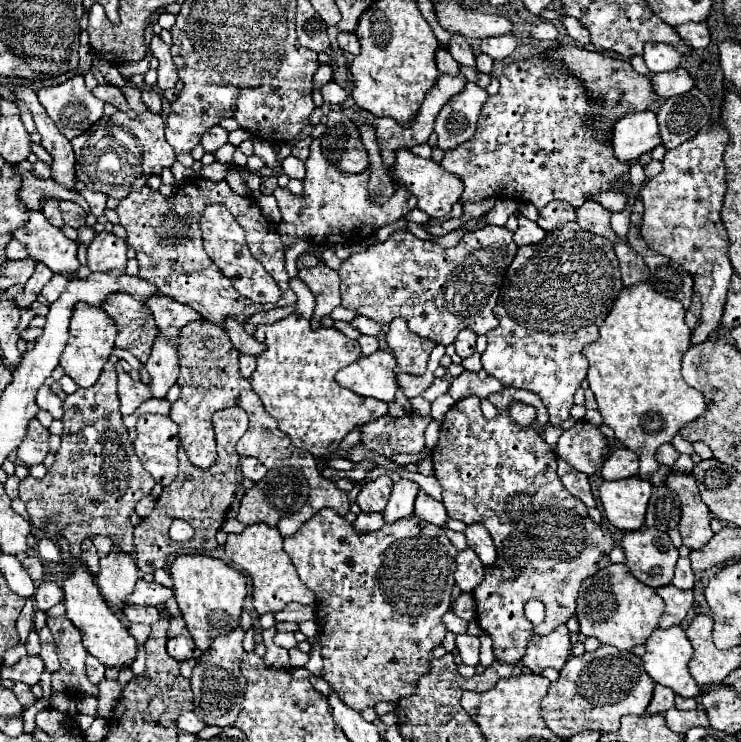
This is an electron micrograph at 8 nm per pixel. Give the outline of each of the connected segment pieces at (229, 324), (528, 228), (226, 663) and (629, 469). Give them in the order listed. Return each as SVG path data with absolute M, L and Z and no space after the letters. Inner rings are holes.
M226 318L224 322L224 328L232 340L232 346L242 352L242 354L252 354L252 356L258 356L262 350L264 350L264 344L260 344L254 336L246 334L246 330L242 328L240 322L236 322L234 318Z
M518 216L518 230L514 232L514 242L518 246L526 246L526 244L538 244L542 242L546 236L546 232L532 220Z
M242 626L230 630L228 634L220 634L214 638L210 648L198 658L198 664L192 672L192 690L196 700L196 716L204 720L208 726L232 726L236 714L240 712L240 702L244 700L244 678L240 672L240 660L244 654L242 640L244 640Z
M616 448L602 466L602 478L604 480L620 480L628 476L636 476L640 468L638 456L628 448Z

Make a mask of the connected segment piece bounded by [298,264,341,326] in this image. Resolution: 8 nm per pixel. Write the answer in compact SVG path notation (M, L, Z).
M318 264L314 268L302 268L298 272L298 276L308 284L308 288L312 290L312 294L316 298L312 324L318 326L316 316L324 318L341 305L341 280L338 278L338 272L328 268L326 264Z

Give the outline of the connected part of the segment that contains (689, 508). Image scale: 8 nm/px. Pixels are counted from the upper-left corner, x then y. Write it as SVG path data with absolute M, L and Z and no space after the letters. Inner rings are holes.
M672 472L666 478L666 486L676 490L680 500L682 500L682 518L678 524L678 530L682 534L682 542L688 548L702 548L706 542L714 536L710 530L710 510L708 506L700 500L696 482L692 474L676 474Z

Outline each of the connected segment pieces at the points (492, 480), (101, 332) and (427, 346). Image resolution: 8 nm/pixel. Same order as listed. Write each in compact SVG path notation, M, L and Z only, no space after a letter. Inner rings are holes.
M504 388L498 394L490 394L488 400L498 408L498 416L494 420L486 420L482 416L478 396L458 400L446 412L440 428L438 446L432 450L432 462L434 474L442 486L448 516L454 520L462 520L464 524L484 524L496 542L496 566L486 570L484 582L474 588L474 600L478 606L476 622L492 638L496 660L516 664L522 660L528 638L532 634L548 634L574 616L576 596L582 580L610 564L608 554L614 548L614 540L608 530L604 532L604 528L588 516L588 508L562 486L556 474L556 454L540 434L540 430L548 424L548 410L542 398L538 398L538 394L530 390ZM514 400L532 404L536 408L538 418L532 428L520 428L510 420L508 406ZM532 598L540 600L546 606L546 618L538 626L532 626L532 622L524 614L524 604Z
M78 302L70 318L70 338L60 358L60 366L64 368L64 374L68 374L82 388L92 386L98 380L100 370L106 364L108 356L112 354L116 334L118 334L116 322L108 318L108 314L102 308L94 308L88 306L86 302Z
M396 318L390 322L390 330L386 334L388 346L394 350L396 356L396 374L398 372L408 372L408 374L424 374L426 372L426 362L436 346L432 340L422 338L414 334L406 318Z

